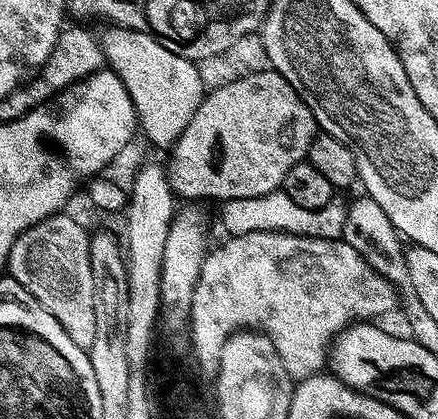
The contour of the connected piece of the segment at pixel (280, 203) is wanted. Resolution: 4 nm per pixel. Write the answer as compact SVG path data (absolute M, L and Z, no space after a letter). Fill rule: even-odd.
M281 189L273 190L271 194L256 196L255 198L233 198L221 203L222 226L227 235L247 234L248 232L268 232L275 230L281 234L295 234L305 238L337 238L341 239L344 228L344 216L347 203L335 200L324 204L324 208L300 208Z

